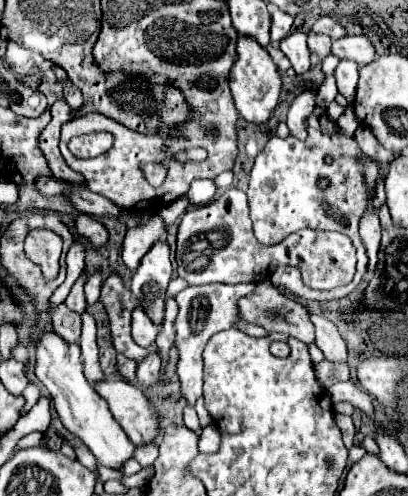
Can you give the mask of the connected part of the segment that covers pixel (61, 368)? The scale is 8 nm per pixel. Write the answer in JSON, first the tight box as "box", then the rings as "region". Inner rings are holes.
{"box":[36,334,136,470],"region":[[[44,334],[42,340],[38,340],[36,344],[36,356],[38,356],[36,376],[48,388],[63,426],[72,434],[82,438],[86,446],[90,446],[98,464],[112,470],[122,470],[124,462],[134,456],[136,446],[128,440],[124,430],[110,414],[106,400],[100,398],[86,380],[82,372],[78,344],[68,344],[62,338],[56,338],[56,334]]]}

